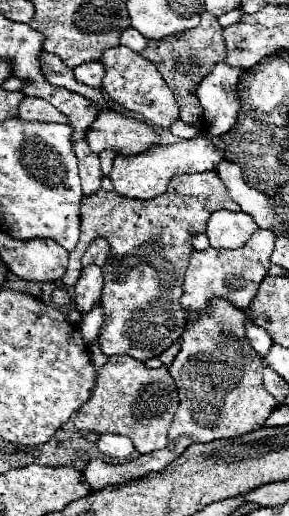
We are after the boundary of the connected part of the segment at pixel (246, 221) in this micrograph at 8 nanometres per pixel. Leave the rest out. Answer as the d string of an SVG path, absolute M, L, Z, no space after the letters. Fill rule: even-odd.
M215 211L207 223L207 237L211 247L215 249L237 249L245 245L247 240L259 231L255 219L243 211Z

